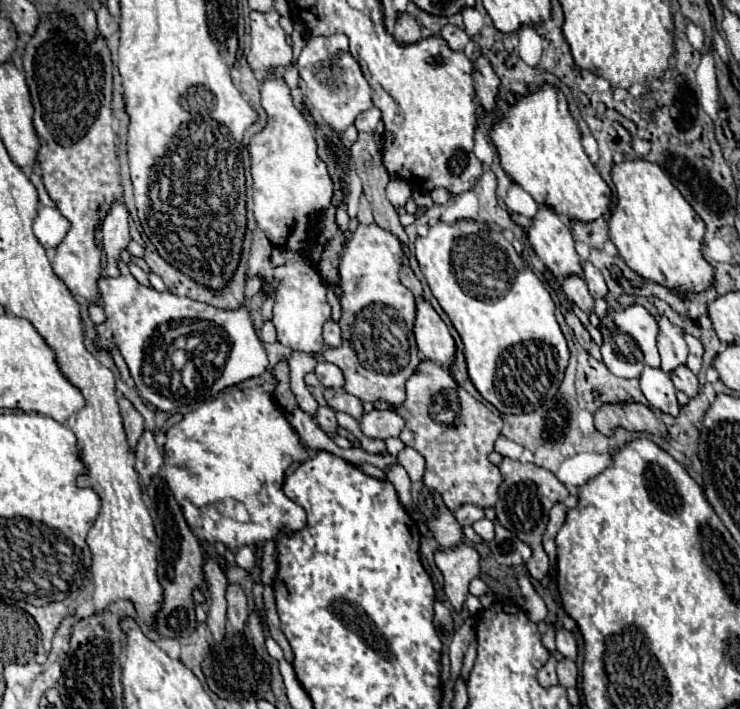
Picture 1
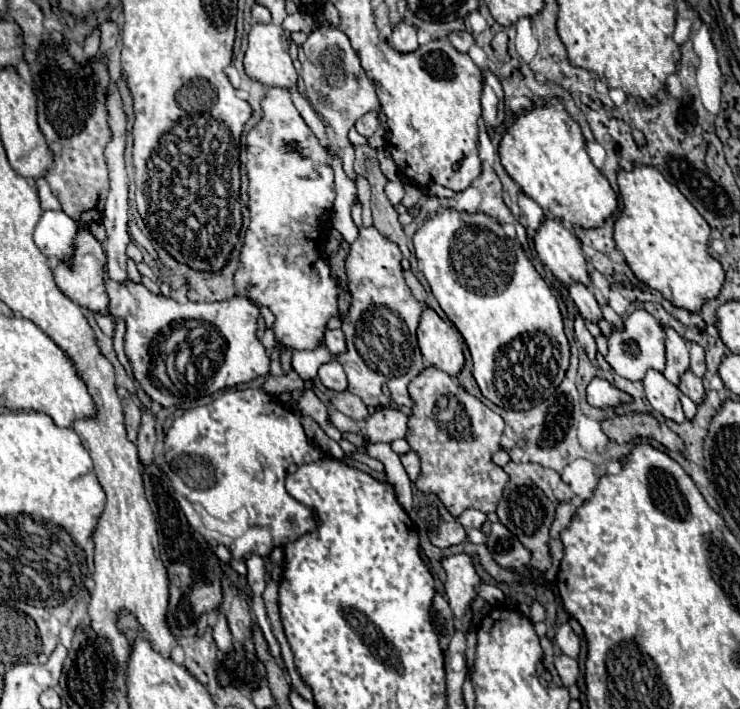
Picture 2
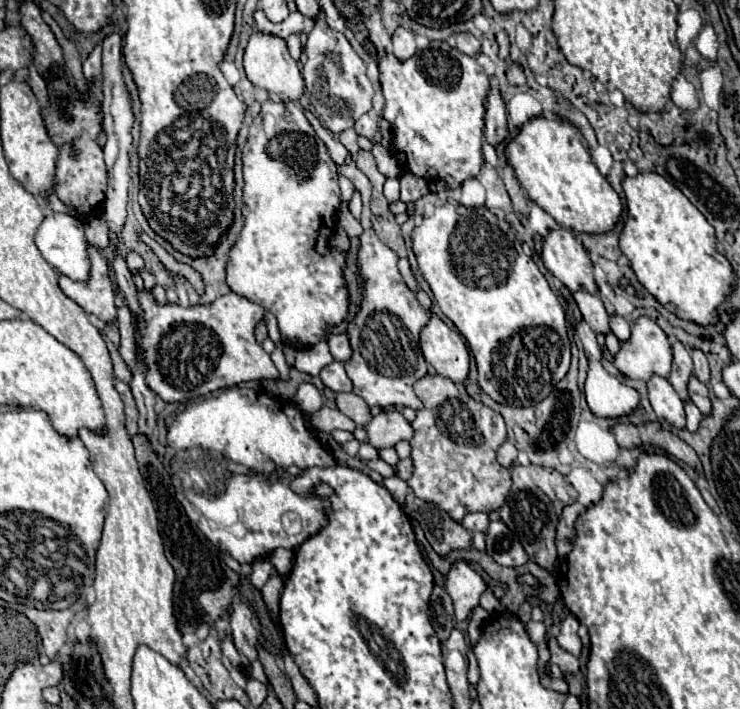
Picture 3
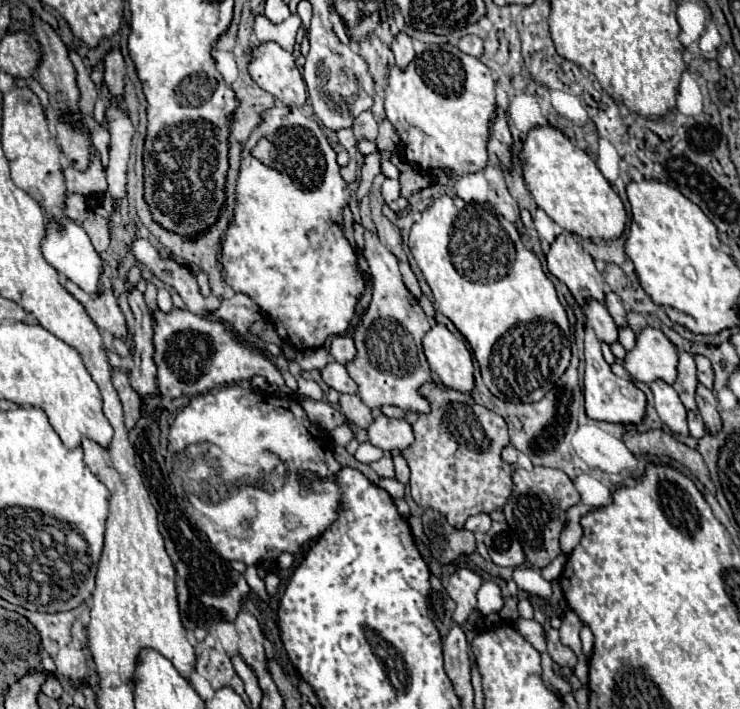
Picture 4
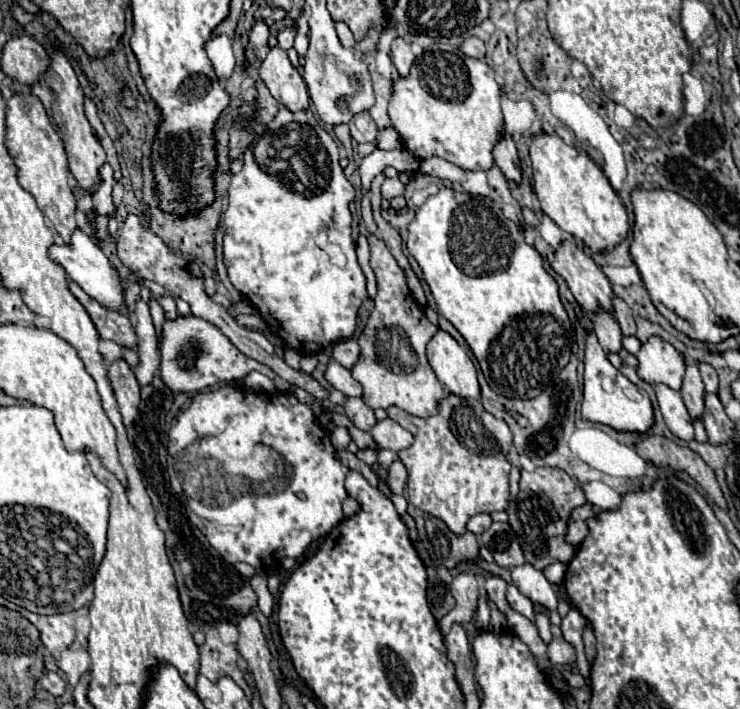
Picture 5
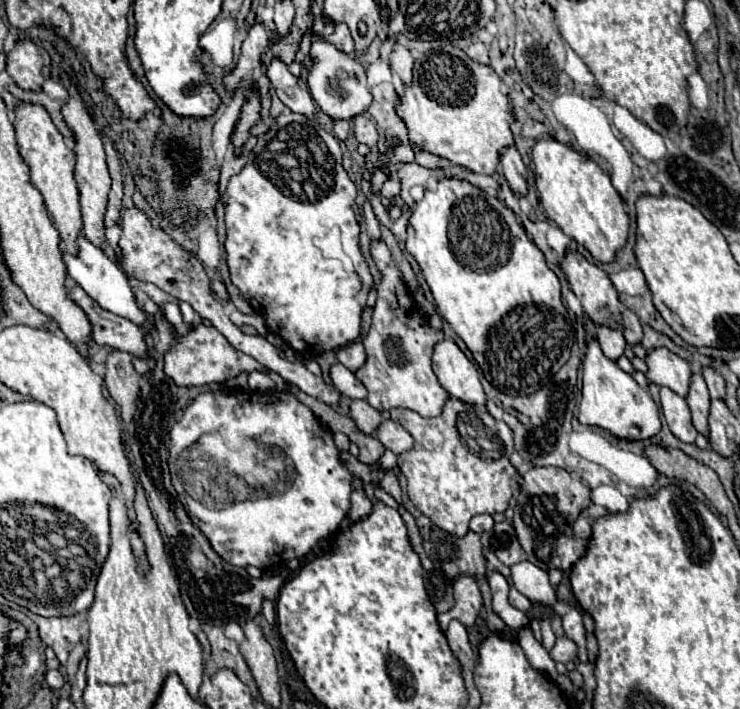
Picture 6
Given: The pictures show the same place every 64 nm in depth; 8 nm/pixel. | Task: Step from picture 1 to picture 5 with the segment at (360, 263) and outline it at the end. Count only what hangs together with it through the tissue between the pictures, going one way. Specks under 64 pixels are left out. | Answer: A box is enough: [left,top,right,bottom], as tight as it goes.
[350,234,444,418]

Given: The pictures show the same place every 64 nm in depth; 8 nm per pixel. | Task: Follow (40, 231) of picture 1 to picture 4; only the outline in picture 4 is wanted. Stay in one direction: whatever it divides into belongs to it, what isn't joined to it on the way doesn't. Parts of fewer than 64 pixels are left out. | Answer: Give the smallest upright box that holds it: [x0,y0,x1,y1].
[42,220,104,294]

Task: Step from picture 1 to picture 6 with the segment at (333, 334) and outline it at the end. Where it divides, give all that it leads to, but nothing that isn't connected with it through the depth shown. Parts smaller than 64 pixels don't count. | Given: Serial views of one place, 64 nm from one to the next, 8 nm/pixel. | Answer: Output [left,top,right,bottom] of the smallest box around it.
[336,342,366,372]

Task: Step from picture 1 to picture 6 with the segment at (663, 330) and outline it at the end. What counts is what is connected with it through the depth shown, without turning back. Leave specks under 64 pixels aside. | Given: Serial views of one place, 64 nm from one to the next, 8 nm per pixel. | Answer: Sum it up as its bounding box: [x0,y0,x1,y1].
[686,374,710,436]

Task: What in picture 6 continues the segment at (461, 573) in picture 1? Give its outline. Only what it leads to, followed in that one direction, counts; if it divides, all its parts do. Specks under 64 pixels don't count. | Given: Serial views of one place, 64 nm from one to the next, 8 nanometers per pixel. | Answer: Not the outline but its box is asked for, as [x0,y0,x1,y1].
[438,576,482,630]

